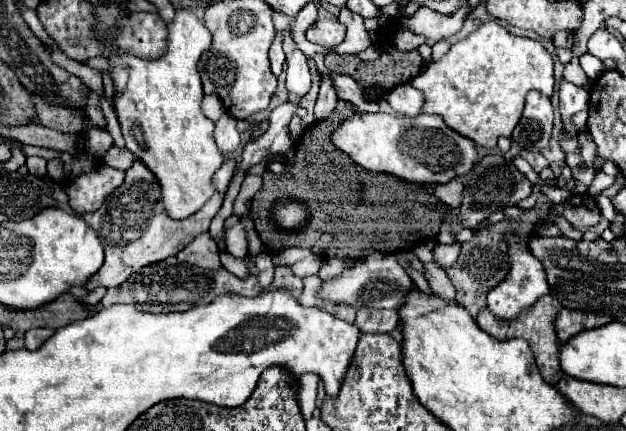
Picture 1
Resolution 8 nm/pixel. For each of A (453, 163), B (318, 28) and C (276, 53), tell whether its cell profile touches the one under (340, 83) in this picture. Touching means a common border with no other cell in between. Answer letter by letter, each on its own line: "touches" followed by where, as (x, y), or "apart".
A: touches (371, 112)
B: apart
C: apart

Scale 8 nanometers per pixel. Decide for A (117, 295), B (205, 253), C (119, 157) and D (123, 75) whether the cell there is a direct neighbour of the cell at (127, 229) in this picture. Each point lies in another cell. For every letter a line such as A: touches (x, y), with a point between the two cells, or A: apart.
A: touches (139, 269)
B: touches (191, 241)
C: touches (130, 166)
D: touches (160, 192)

